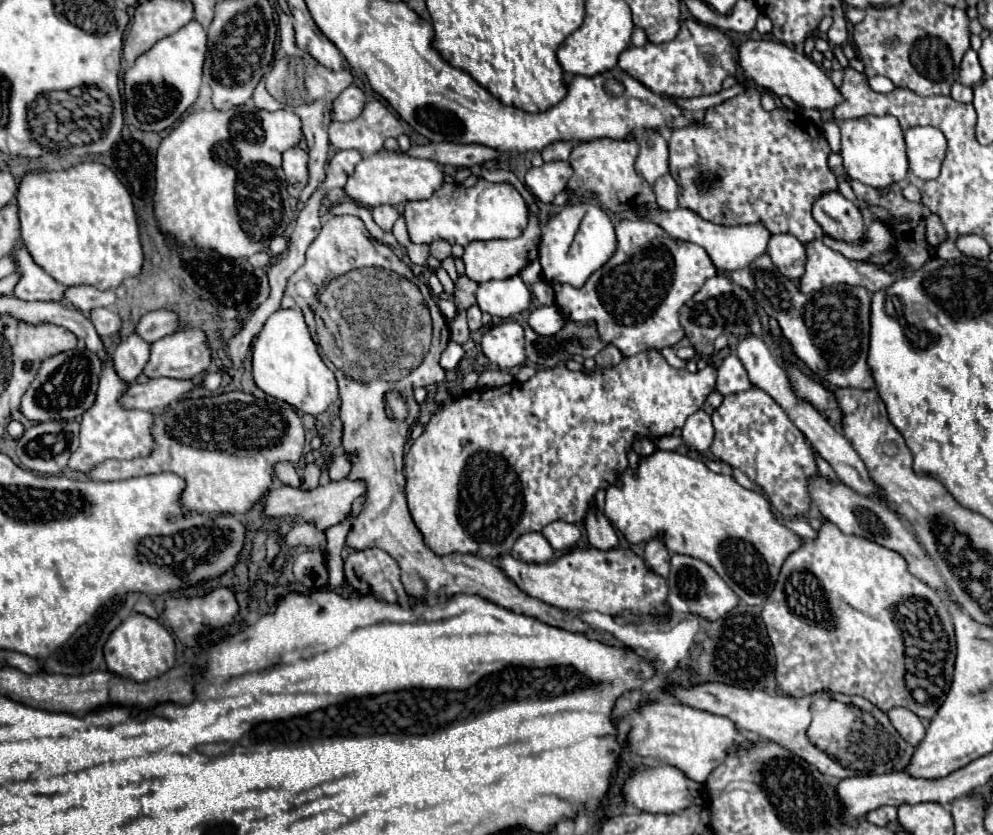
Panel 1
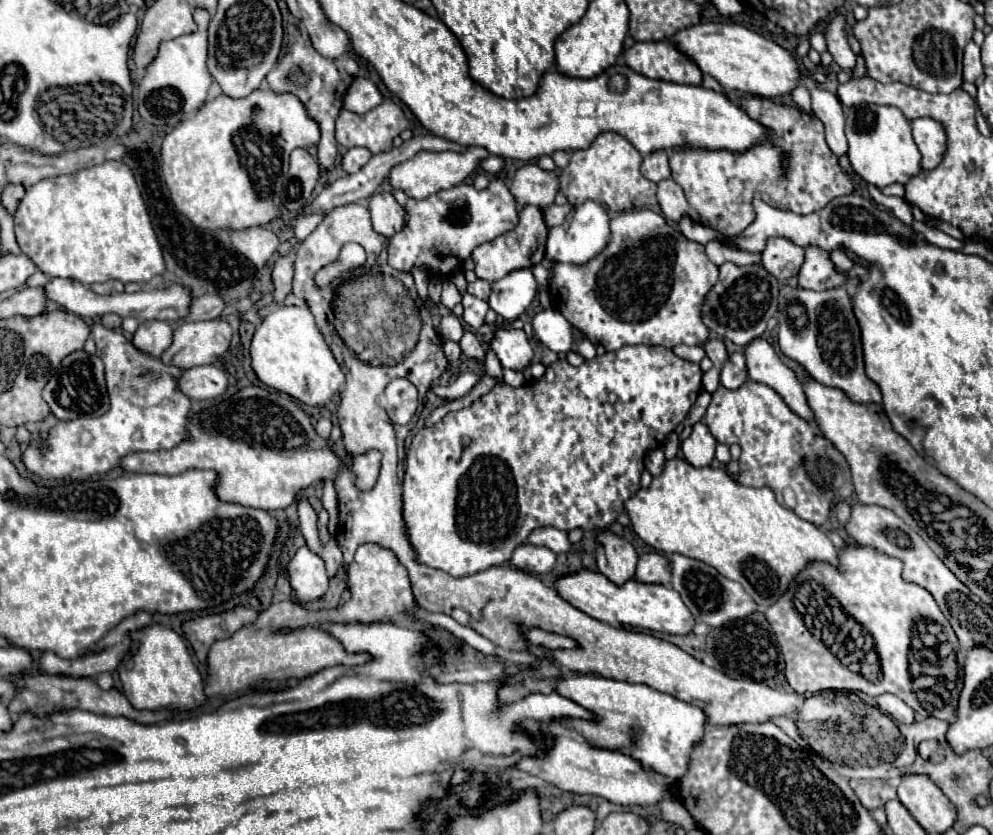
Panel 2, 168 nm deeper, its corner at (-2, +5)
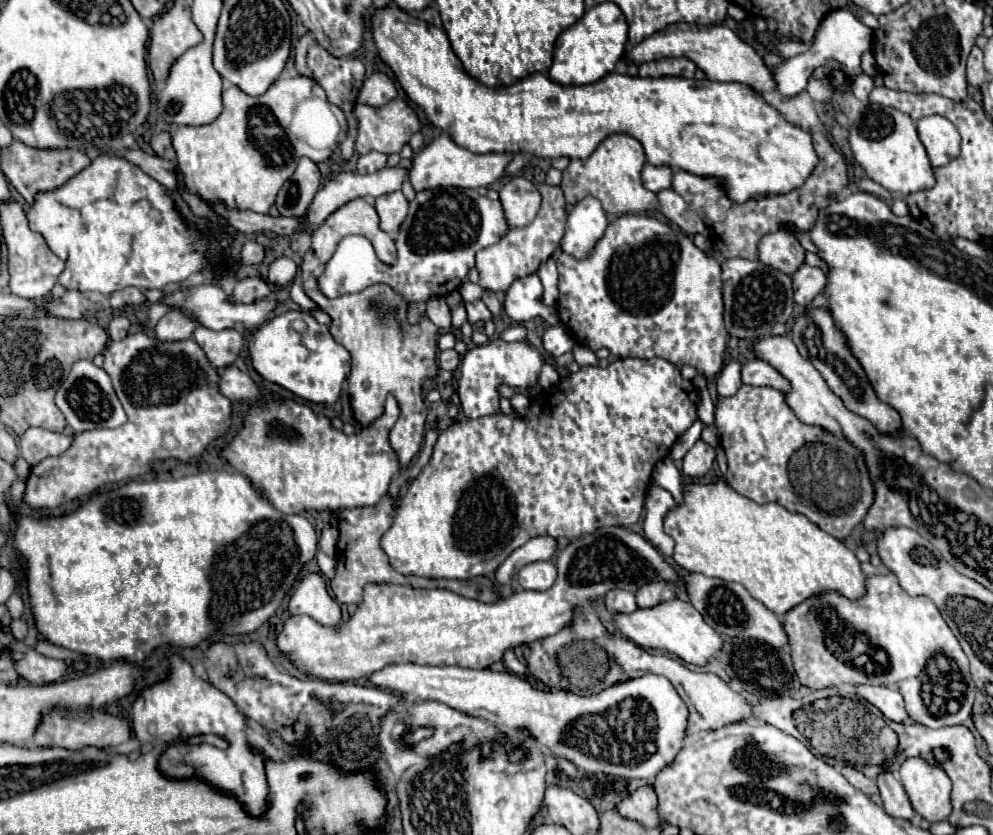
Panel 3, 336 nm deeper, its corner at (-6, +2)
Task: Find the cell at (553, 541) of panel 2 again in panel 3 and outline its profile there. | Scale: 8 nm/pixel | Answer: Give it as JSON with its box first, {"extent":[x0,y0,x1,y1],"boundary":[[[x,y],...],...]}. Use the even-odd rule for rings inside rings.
{"extent":[497,537,557,583],"boundary":[[[533,537],[523,547],[515,549],[503,561],[503,565],[497,569],[497,581],[509,583],[523,565],[533,563],[533,561],[551,559],[555,553],[557,553],[557,539],[553,539],[553,537]]]}

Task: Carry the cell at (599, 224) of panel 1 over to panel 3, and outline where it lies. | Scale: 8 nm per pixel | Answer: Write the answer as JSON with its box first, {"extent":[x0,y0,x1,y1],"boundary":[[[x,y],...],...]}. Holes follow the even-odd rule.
{"extent":[559,197,607,259],"boundary":[[[587,197],[579,201],[569,213],[559,249],[575,259],[587,257],[591,247],[595,247],[595,243],[603,237],[605,229],[607,217],[601,203],[595,197]]]}

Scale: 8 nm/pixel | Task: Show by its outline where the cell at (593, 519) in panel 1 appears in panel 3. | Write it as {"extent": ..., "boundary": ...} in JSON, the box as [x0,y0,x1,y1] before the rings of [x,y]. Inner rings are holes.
{"extent":[605,591,637,613],"boundary":[[[609,591],[605,597],[605,605],[609,613],[617,613],[617,611],[629,613],[637,609],[635,595],[631,595],[631,591]]]}

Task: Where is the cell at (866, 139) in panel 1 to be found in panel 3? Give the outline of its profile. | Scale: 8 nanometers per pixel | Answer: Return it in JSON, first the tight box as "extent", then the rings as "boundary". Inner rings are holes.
{"extent":[849,105,935,195],"boundary":[[[879,105],[863,107],[849,127],[849,145],[855,161],[863,167],[865,175],[893,193],[909,195],[929,189],[935,183],[929,157],[917,137],[915,121],[899,109]]]}

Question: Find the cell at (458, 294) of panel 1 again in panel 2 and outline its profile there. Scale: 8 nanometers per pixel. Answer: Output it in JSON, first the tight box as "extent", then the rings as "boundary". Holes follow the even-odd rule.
{"extent":[467,280,491,300],"boundary":[[[475,280],[473,284],[467,284],[467,292],[471,292],[473,296],[477,296],[481,300],[487,300],[489,294],[491,294],[491,282],[487,282],[487,280]]]}

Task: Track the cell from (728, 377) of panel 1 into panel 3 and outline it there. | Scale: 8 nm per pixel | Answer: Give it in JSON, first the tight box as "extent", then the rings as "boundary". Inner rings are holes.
{"extent":[717,361,743,395],"boundary":[[[727,361],[725,367],[719,373],[717,379],[717,391],[719,395],[735,395],[735,391],[741,387],[741,369],[743,365],[739,361]]]}

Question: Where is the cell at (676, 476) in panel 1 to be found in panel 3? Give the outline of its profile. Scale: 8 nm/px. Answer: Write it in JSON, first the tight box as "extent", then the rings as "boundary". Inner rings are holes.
{"extent":[663,479,865,617],"boundary":[[[717,479],[717,481],[691,481],[691,483],[683,485],[681,491],[683,491],[683,501],[681,501],[679,505],[675,505],[673,509],[667,511],[667,515],[665,515],[665,519],[663,519],[663,525],[665,525],[665,533],[667,533],[669,537],[673,537],[673,541],[675,541],[673,559],[675,559],[675,563],[677,563],[679,567],[683,567],[685,571],[697,571],[697,573],[703,573],[703,575],[707,575],[707,577],[719,577],[719,579],[723,579],[723,581],[741,583],[741,585],[751,593],[753,599],[761,601],[761,603],[763,603],[769,611],[773,611],[777,617],[781,617],[783,613],[787,613],[789,609],[793,609],[795,605],[799,605],[801,601],[805,601],[807,597],[817,595],[817,593],[827,591],[827,589],[839,591],[841,595],[845,595],[845,597],[849,597],[849,599],[859,599],[859,597],[863,597],[863,593],[865,593],[865,575],[861,573],[859,561],[857,561],[857,557],[853,555],[853,551],[847,549],[839,539],[835,539],[835,537],[827,535],[825,531],[821,531],[819,527],[815,527],[815,523],[811,523],[805,515],[791,513],[791,511],[787,511],[783,505],[779,505],[777,501],[759,505],[759,503],[755,503],[755,501],[751,501],[751,499],[739,495],[737,491],[733,491],[723,479]]]}

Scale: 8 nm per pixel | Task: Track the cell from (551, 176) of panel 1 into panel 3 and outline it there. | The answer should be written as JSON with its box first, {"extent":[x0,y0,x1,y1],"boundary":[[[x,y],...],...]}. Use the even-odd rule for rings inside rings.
{"extent":[499,175,541,227],"boundary":[[[517,175],[505,183],[505,187],[499,191],[499,199],[503,203],[509,227],[529,225],[541,207],[541,195],[535,183],[523,175]]]}

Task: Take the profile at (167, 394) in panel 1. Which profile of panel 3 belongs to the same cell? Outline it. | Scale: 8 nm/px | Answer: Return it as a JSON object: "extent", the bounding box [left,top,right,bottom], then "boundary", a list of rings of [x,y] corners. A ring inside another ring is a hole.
{"extent":[219,365,261,401],"boundary":[[[231,365],[221,371],[219,393],[231,401],[255,401],[261,395],[261,389],[253,383],[249,375]]]}

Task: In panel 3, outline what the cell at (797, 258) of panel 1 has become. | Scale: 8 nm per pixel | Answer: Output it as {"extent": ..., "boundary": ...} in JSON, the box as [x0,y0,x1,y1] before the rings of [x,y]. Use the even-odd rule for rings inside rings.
{"extent":[759,231,805,275],"boundary":[[[775,231],[759,241],[759,261],[785,275],[793,275],[805,263],[805,251],[795,237],[785,231]]]}

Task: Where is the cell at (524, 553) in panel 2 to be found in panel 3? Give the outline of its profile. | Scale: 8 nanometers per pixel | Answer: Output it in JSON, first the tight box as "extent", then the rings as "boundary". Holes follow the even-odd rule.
{"extent":[519,561,555,591],"boundary":[[[535,561],[519,571],[519,583],[523,589],[545,591],[555,583],[555,565],[551,561]]]}

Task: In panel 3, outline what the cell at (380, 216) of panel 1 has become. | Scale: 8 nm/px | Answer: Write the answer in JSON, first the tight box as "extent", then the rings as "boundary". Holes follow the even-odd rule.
{"extent":[375,191,409,235],"boundary":[[[393,191],[391,195],[381,195],[379,199],[375,199],[375,209],[381,219],[381,229],[389,235],[397,235],[403,219],[407,217],[409,203],[401,191]]]}

